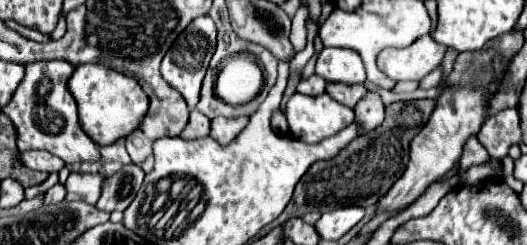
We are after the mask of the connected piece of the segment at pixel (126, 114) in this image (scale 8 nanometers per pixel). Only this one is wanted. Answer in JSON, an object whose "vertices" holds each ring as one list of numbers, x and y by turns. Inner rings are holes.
{"vertices":[[79,65,69,79,69,89,79,105,79,121,83,131,97,145,111,145,129,135,137,129,137,125,141,125,145,113,149,111,149,97,139,81,103,65]]}

